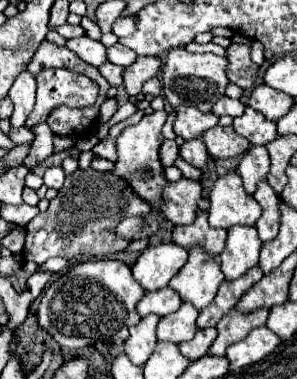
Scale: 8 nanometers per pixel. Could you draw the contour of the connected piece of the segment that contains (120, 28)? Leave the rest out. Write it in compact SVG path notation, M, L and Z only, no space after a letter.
M131 16L131 18L117 18L111 32L113 32L117 38L123 38L123 36L127 36L127 32L129 32L131 28L135 28L135 16Z

